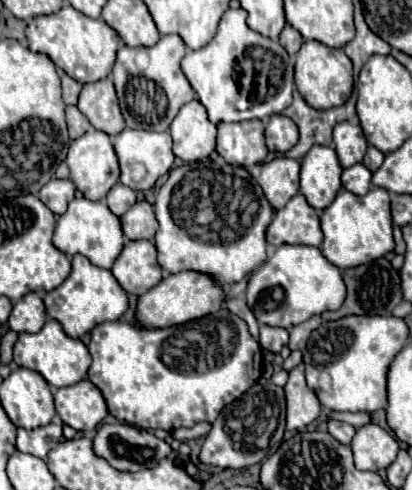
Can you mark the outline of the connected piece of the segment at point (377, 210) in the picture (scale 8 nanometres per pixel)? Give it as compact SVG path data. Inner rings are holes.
M372 188L366 196L354 196L352 192L340 190L334 202L326 210L322 210L320 224L324 232L320 252L330 264L338 266L340 270L368 264L370 260L382 258L384 254L394 250L390 198L384 188Z

